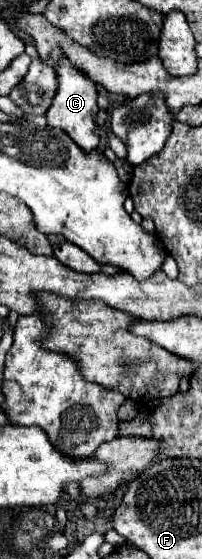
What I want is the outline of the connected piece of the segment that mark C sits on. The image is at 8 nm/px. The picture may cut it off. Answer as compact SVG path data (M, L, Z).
M55 48L55 52L51 52L51 60L55 62L53 68L57 72L59 86L57 86L53 104L45 114L47 124L65 130L77 146L81 146L83 150L89 152L89 150L97 148L97 144L99 144L99 134L93 134L97 128L97 124L95 124L95 114L97 114L97 88L95 86L97 84L89 76L85 76L85 72L79 72L79 68L75 68L71 62L67 62L67 56L63 56L61 48Z

